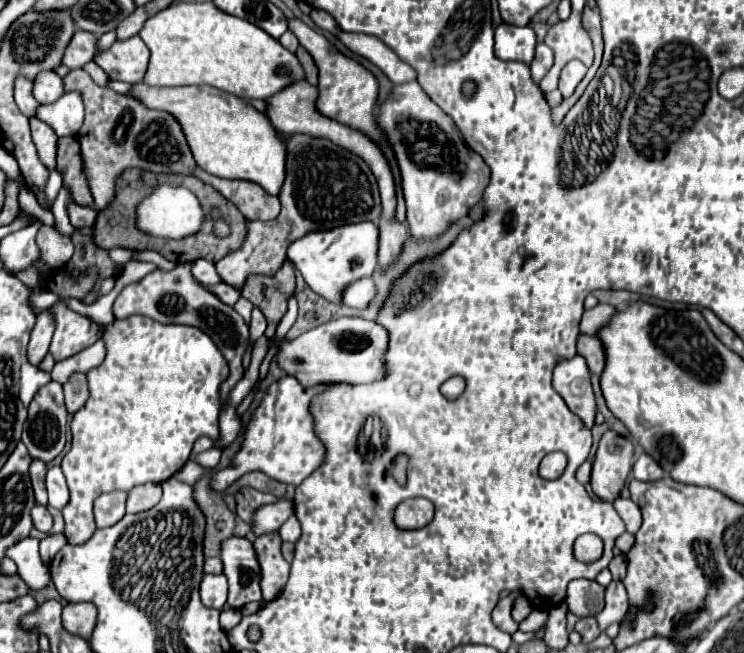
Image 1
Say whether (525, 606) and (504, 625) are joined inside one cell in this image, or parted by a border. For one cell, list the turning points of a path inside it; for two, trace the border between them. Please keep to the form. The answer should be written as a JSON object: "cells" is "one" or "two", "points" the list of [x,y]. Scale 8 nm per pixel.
{"cells":"two","points":[[518,624],[513,619],[512,606],[514,600],[518,598],[518,596],[521,593]]}

